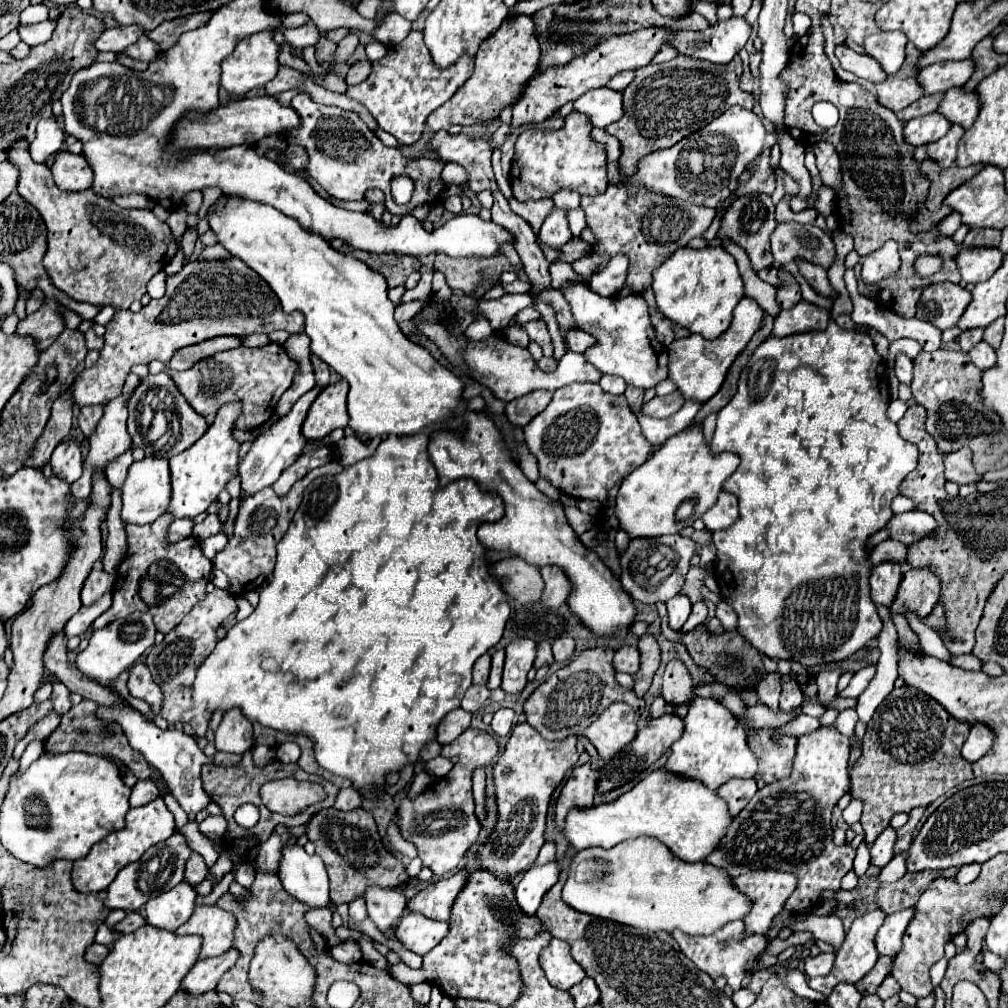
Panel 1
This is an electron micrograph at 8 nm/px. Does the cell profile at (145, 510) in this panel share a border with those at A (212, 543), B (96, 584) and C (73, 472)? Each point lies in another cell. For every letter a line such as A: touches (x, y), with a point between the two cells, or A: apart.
A: apart
B: apart
C: apart

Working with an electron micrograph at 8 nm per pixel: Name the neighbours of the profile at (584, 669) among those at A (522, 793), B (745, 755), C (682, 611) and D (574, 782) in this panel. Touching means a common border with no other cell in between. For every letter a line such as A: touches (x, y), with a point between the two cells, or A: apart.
A: touches (544, 737)
B: apart
C: apart
D: apart

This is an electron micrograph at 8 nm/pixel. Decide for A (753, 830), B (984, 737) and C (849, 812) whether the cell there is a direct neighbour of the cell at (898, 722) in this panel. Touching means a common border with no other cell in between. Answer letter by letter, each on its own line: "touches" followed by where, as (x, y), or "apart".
A: touches (849, 782)
B: touches (962, 746)
C: touches (862, 806)

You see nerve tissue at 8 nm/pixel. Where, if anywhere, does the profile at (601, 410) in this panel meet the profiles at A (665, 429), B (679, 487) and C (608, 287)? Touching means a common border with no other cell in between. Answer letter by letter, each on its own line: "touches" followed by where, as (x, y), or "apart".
A: touches (642, 431)
B: touches (639, 465)
C: apart

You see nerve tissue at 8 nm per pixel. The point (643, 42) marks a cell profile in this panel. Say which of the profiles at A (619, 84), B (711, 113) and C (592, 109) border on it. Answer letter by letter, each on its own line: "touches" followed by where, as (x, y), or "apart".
A: touches (619, 72)
B: touches (642, 66)
C: touches (588, 90)

